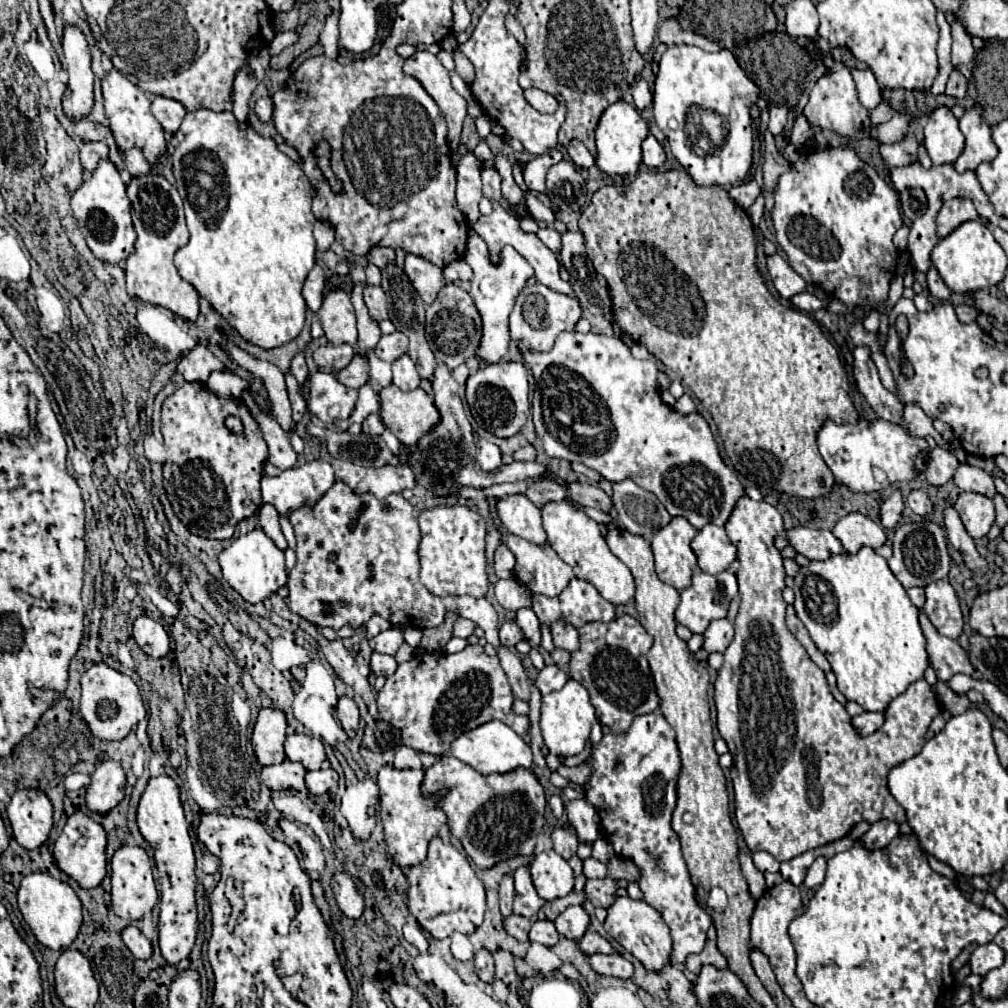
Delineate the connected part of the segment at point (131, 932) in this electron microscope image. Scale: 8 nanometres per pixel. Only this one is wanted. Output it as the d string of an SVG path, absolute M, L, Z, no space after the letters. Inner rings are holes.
M127 925L121 931L121 939L129 947L129 951L133 953L133 957L137 957L137 959L149 959L151 957L151 953L153 953L151 941L137 927Z

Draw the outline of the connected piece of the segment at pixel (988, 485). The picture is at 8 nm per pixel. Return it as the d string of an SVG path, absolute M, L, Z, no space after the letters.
M967 463L957 467L957 471L953 473L953 481L961 491L973 491L973 493L981 493L987 497L993 497L997 493L991 475L983 469L967 465Z

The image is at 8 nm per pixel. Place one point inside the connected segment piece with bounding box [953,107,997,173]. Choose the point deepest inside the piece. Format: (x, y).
(979, 147)

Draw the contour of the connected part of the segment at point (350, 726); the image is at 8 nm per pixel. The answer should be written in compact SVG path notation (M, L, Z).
M341 697L337 703L337 717L339 717L347 737L353 739L357 733L357 725L359 725L359 709L357 709L355 701L349 697Z

